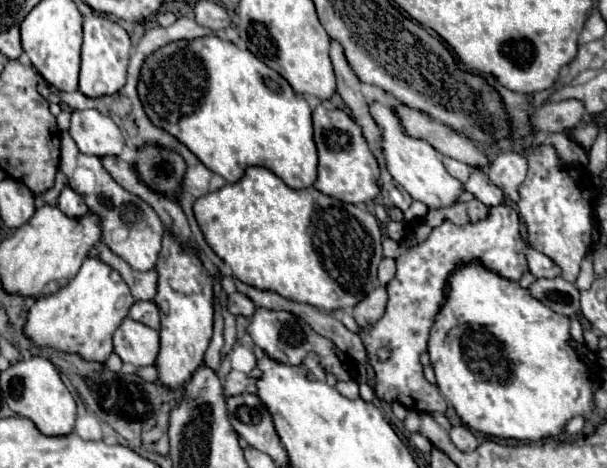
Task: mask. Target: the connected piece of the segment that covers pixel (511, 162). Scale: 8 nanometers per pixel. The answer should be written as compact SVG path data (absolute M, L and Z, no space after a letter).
M502 153L486 167L486 175L490 185L502 189L506 201L518 203L518 187L526 177L526 169L526 159L520 153Z

